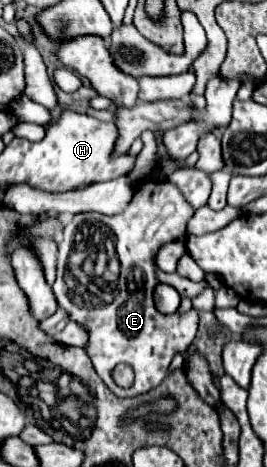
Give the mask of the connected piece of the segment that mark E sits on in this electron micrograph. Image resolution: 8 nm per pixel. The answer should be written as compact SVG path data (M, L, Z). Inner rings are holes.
M147 181L143 185L137 183L135 201L131 201L131 205L123 213L113 215L113 217L107 217L101 213L79 213L79 215L73 215L73 219L63 229L63 239L59 243L57 281L53 285L53 295L57 299L57 305L67 311L67 315L69 315L67 321L75 321L87 331L89 339L85 343L85 351L93 363L93 369L117 397L137 397L141 393L155 389L167 377L167 369L169 369L173 357L177 353L183 355L197 335L198 310L192 308L185 313L177 311L170 315L163 315L155 309L153 293L151 293L151 269L155 269L155 261L153 261L155 253L165 243L171 243L173 239L179 239L181 235L185 235L185 223L189 221L193 211L195 209L183 199L183 195L179 193L179 189L175 185ZM109 237L115 239L115 257L121 265L119 275L113 277L111 283L109 281L105 283L105 277L97 277L93 281L93 273L87 273L81 265L91 265L91 271L93 271L93 253L97 253L95 249L103 247L99 241L107 241ZM117 363L129 363L133 367L135 383L131 389L115 387L113 379L111 379L111 369Z

